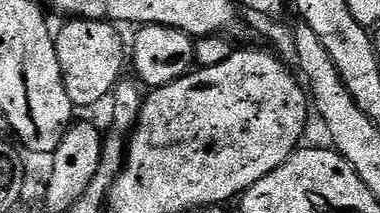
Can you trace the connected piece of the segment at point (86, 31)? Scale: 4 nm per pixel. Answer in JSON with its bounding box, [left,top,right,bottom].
[54,18,128,106]

